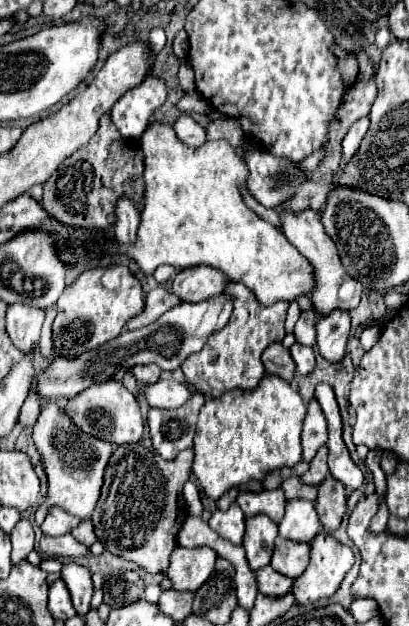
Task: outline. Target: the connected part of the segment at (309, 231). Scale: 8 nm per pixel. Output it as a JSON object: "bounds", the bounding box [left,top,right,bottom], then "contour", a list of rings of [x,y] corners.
{"bounds":[278,209,360,313],"contour":[[[280,209],[278,217],[280,217],[282,233],[290,241],[290,245],[294,245],[314,267],[314,273],[316,273],[316,289],[312,293],[314,309],[320,313],[330,313],[332,309],[346,309],[346,311],[356,309],[360,303],[358,301],[358,281],[344,271],[336,245],[326,235],[326,231],[320,223],[320,215],[312,209],[304,209],[302,213],[294,213],[290,209]]]}

